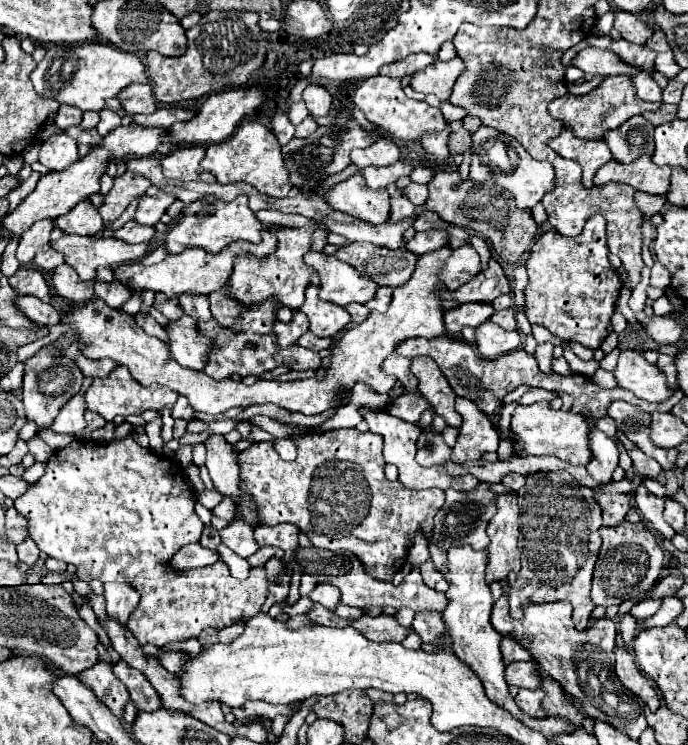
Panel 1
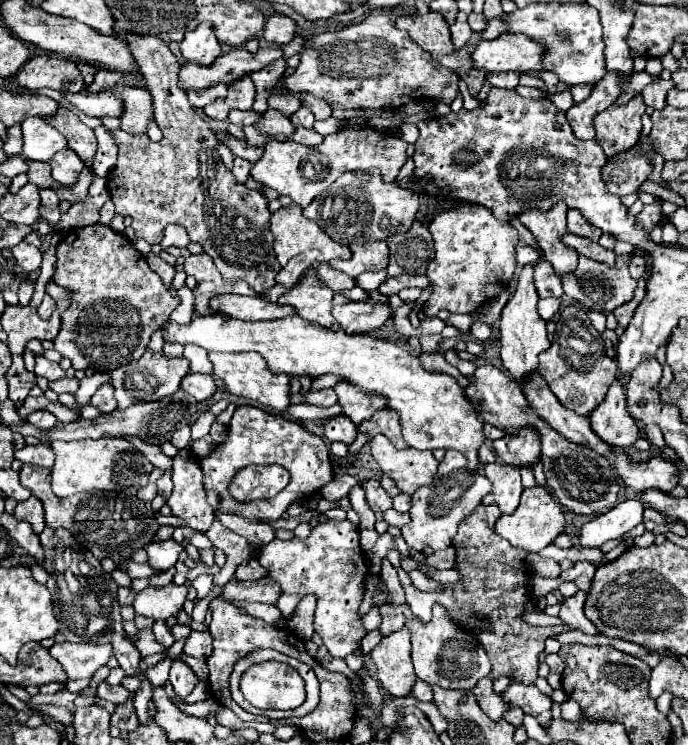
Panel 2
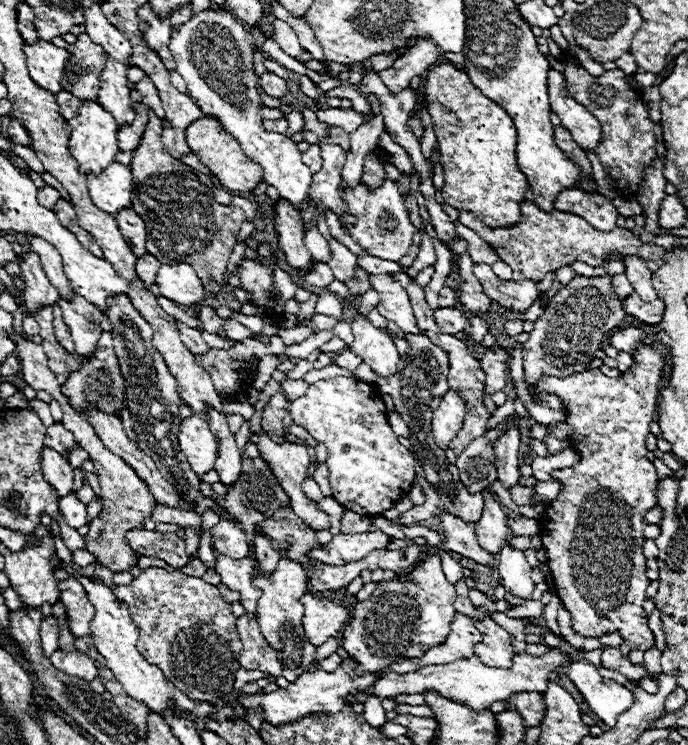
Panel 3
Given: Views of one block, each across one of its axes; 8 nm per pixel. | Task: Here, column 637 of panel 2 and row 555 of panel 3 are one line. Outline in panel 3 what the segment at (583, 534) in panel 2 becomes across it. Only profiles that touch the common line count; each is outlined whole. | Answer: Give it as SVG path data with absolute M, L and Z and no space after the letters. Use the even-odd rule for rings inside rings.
M510 542L500 550L498 558L498 572L504 580L504 588L518 596L530 600L534 582L532 582L532 566L526 560L526 554L522 550L516 550Z

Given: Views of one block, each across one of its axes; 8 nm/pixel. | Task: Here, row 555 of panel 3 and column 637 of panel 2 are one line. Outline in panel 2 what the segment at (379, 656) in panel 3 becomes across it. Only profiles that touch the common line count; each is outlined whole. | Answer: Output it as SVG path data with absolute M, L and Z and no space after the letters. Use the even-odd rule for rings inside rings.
M618 380L612 382L602 406L592 412L590 424L598 438L616 448L630 448L640 438L640 428L628 414L626 394Z

